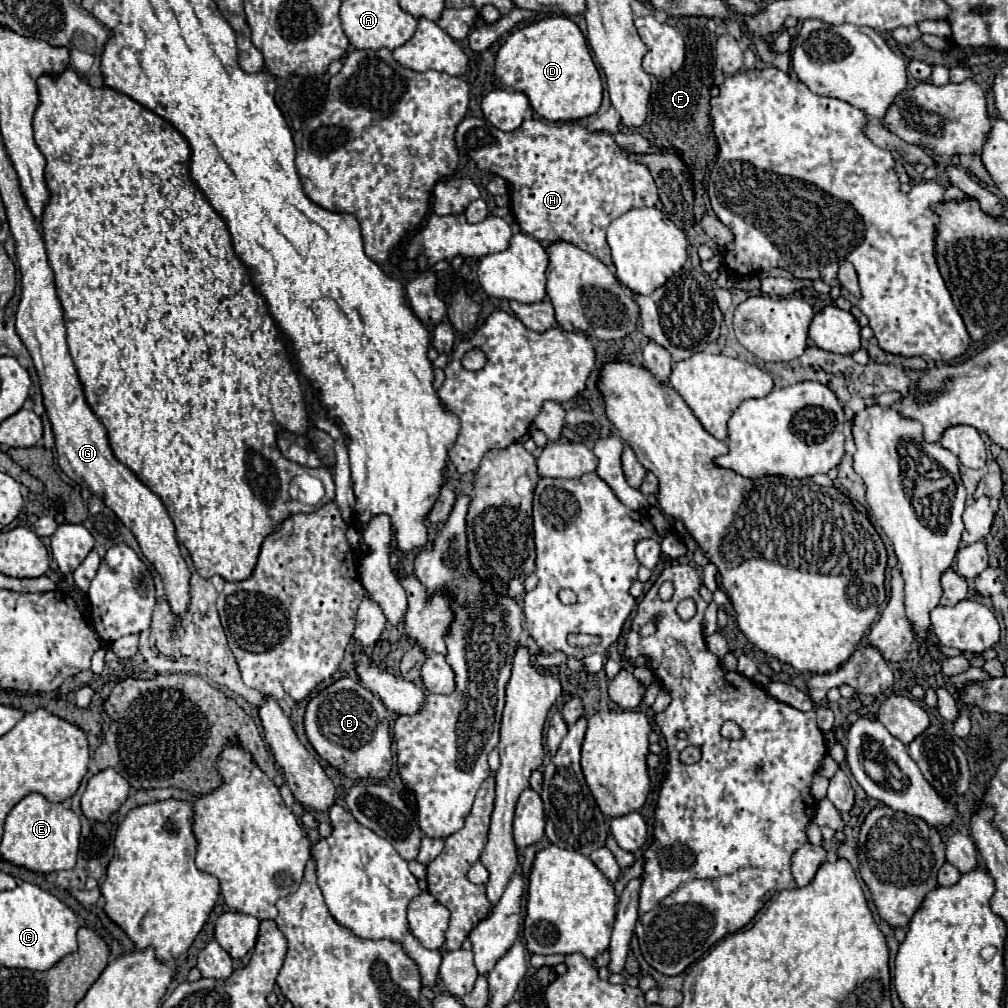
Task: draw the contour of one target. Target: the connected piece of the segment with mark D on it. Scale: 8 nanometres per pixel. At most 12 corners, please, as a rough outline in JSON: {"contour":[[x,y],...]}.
{"contour":[[568,17],[514,31],[494,73],[546,121],[602,103],[600,73]]}

